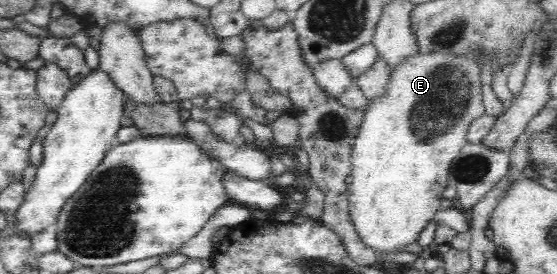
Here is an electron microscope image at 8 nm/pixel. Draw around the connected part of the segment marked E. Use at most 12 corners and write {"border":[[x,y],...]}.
{"border":[[480,66],[390,71],[353,147],[348,210],[380,257],[441,210],[485,114]]}

